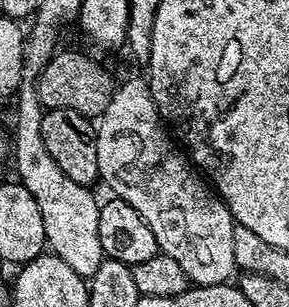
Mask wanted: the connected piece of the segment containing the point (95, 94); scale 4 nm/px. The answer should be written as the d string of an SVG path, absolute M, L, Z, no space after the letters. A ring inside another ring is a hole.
M61 49L48 61L36 80L36 91L45 110L78 112L89 120L99 119L106 112L116 88L117 83L112 82L111 72L80 50Z

